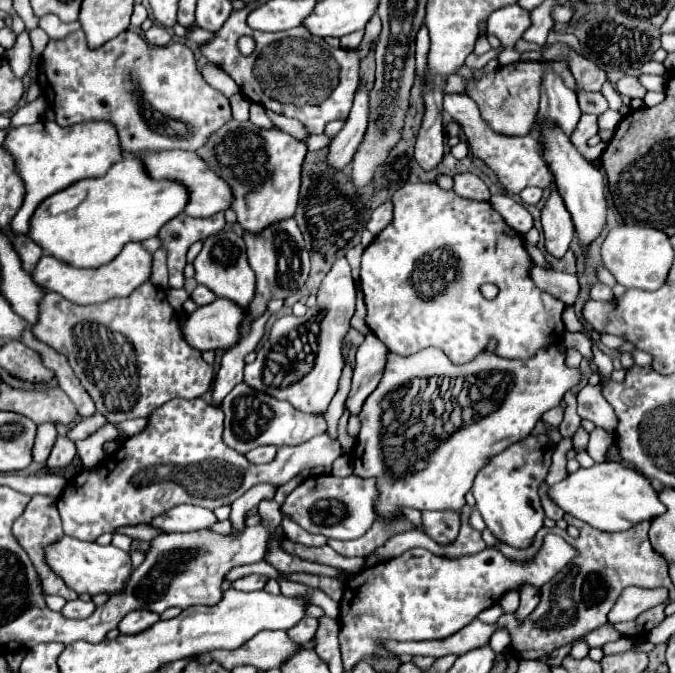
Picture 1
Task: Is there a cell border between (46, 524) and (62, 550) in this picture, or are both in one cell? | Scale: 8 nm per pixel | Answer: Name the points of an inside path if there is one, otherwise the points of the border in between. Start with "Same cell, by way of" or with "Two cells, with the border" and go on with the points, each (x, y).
Two cells, with the border (65, 535), (57, 543), (50, 544), (45, 549), (46, 562), (50, 570), (53, 570), (54, 574), (60, 575), (63, 578)

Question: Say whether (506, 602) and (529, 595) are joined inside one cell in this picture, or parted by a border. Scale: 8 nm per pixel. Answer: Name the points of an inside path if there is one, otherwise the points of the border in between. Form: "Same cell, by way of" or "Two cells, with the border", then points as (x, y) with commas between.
Two cells, with the border (514, 614), (520, 605), (520, 595), (518, 590)

